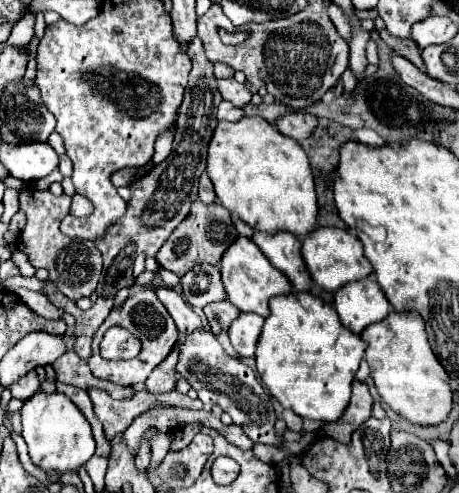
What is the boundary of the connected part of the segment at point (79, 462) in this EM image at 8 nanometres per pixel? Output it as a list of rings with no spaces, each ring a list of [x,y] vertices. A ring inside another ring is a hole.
[[[36,392],[22,408],[22,438],[28,444],[28,454],[32,462],[44,472],[78,472],[88,458],[96,452],[96,442],[88,420],[74,408],[72,400],[54,392]]]

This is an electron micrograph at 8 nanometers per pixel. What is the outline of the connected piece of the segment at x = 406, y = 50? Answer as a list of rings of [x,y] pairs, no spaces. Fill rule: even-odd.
[[[380,30],[380,38],[382,38],[394,52],[398,52],[398,54],[404,56],[406,60],[414,62],[420,70],[424,70],[424,62],[422,62],[422,56],[420,56],[420,48],[418,48],[418,44],[414,44],[414,40],[398,40],[398,38],[390,36],[386,30]]]

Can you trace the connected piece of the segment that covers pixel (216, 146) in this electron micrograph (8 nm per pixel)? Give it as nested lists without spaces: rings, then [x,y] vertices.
[[[244,116],[238,122],[218,122],[214,136],[208,148],[208,176],[214,182],[216,196],[224,208],[236,212],[242,222],[252,226],[254,230],[264,230],[268,234],[290,232],[296,238],[304,240],[308,232],[316,228],[318,204],[314,192],[314,178],[310,172],[310,162],[306,152],[296,140],[290,140],[278,132],[272,124],[268,124],[260,116]]]

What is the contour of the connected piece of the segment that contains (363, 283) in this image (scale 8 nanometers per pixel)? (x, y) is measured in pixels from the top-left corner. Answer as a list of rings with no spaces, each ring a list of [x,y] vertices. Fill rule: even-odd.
[[[374,276],[350,282],[334,292],[334,308],[342,326],[354,334],[360,334],[370,324],[382,322],[392,310]]]

